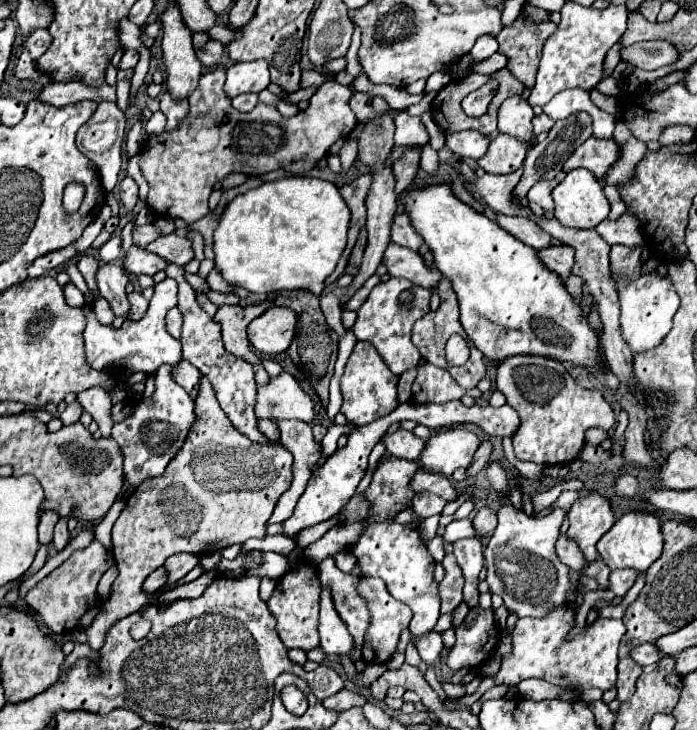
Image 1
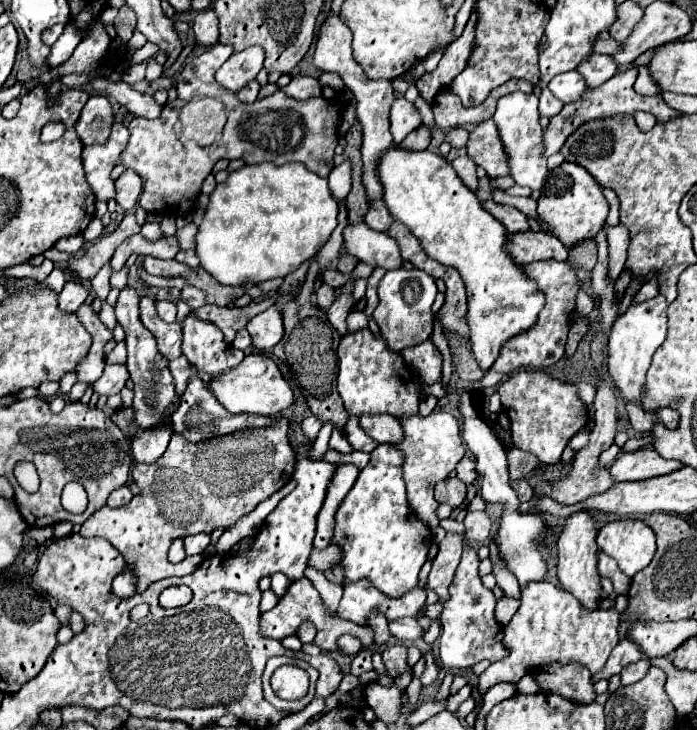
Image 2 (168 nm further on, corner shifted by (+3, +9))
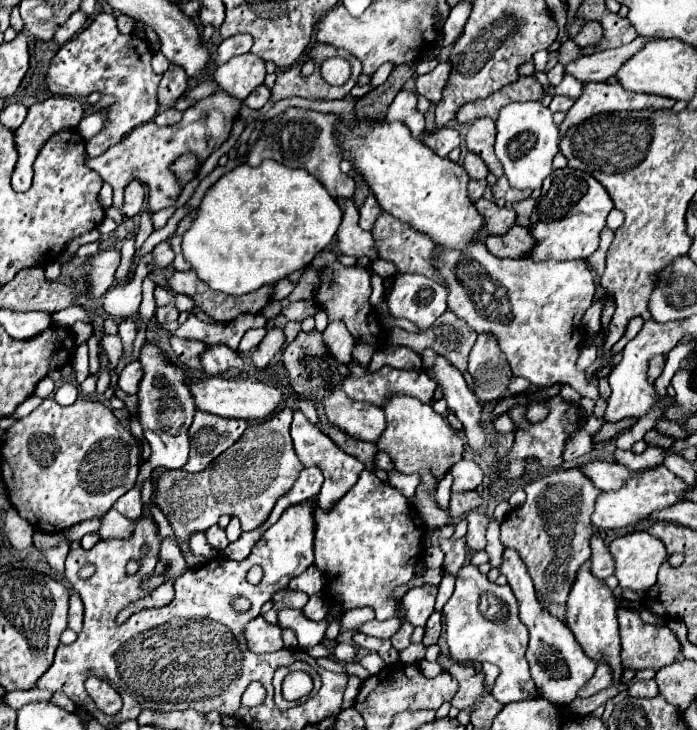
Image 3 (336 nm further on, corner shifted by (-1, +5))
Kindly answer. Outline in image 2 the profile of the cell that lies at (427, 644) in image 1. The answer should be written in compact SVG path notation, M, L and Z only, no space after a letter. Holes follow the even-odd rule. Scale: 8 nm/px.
M400 618L400 620L392 620L390 624L390 634L402 642L416 642L424 636L420 624L414 618Z

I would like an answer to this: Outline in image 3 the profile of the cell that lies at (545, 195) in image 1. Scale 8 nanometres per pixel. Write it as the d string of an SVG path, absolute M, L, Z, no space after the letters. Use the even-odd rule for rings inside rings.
M514 102L500 110L496 120L496 156L504 166L504 174L512 188L540 190L544 178L552 172L552 160L558 150L558 126L552 122L552 112L540 102Z

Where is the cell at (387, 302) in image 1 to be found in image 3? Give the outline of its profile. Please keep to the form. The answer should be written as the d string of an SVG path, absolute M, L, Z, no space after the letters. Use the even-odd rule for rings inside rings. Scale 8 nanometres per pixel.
M398 274L386 302L390 316L406 318L424 332L446 312L446 294L442 284L422 274Z

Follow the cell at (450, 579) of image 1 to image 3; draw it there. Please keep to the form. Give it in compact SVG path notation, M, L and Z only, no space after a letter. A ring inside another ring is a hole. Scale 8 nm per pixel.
M438 538L438 544L442 548L442 552L446 554L444 560L444 572L452 572L456 574L460 570L460 566L464 566L466 562L466 540L448 540L448 538Z

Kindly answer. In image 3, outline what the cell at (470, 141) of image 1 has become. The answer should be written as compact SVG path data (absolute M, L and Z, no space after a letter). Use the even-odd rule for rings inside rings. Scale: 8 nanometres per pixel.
M438 128L434 132L424 132L422 140L430 150L434 150L442 158L460 146L460 134L452 128Z

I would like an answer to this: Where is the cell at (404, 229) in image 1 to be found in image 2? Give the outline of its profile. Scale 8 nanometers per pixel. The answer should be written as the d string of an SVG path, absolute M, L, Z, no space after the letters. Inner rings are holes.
M378 200L378 202L372 202L372 204L370 204L364 222L366 222L370 228L374 228L374 230L386 232L386 230L390 228L390 224L394 222L394 218L392 218L392 214L388 212L386 204Z

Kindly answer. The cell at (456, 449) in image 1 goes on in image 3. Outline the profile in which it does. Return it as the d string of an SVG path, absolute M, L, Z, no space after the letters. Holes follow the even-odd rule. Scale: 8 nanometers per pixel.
M394 394L390 396L384 404L382 404L384 416L386 416L386 430L382 432L380 440L376 442L380 452L386 452L396 470L402 474L420 474L422 484L416 490L416 500L418 500L418 514L422 518L422 522L428 528L442 528L444 524L448 524L448 510L440 510L436 504L434 494L430 494L430 490L436 490L438 482L442 480L442 476L456 464L462 460L462 452L464 452L464 442L458 434L452 432L452 426L448 424L448 420L440 414L436 414L432 410L430 404L422 404L420 400L408 396L408 394Z

